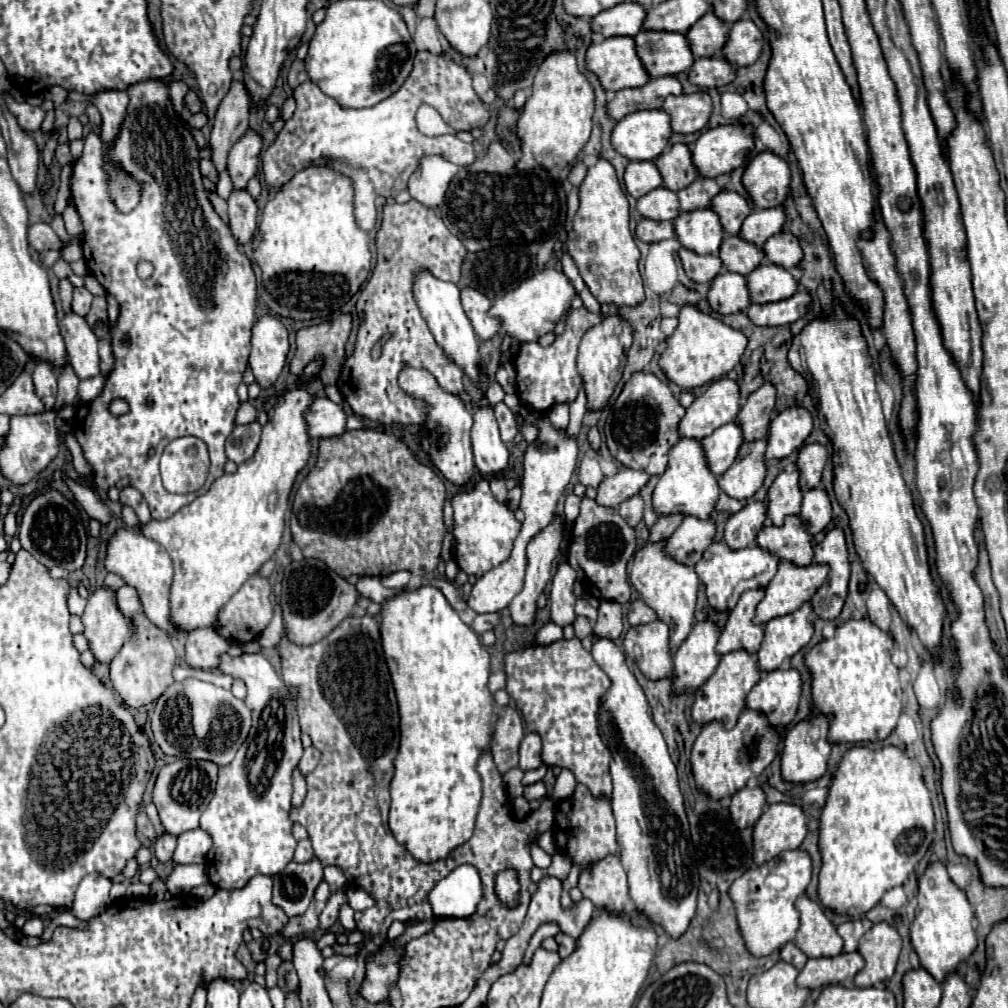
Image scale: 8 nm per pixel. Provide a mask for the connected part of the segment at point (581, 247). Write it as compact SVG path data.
M598 158L598 162L588 168L588 174L586 174L584 182L580 184L580 208L574 216L572 238L566 240L568 254L574 258L578 270L580 270L580 276L584 278L586 286L590 288L590 292L594 294L594 298L598 302L608 302L614 306L636 306L644 300L642 278L638 272L640 250L634 242L634 236L630 232L628 222L630 222L630 204L628 204L624 190L620 188L620 182L616 178L616 170L608 160Z

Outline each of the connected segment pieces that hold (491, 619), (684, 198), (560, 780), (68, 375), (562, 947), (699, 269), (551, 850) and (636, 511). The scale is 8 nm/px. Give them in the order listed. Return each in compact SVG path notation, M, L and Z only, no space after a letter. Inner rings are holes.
M480 614L480 616L476 616L476 618L472 620L470 628L472 628L476 634L482 634L482 632L486 632L486 630L492 630L496 624L498 624L498 616L496 616L496 614Z
M700 178L694 184L690 184L688 188L678 192L678 200L680 200L680 210L682 212L692 212L692 210L702 210L708 208L712 204L712 198L716 194L720 194L724 188L716 184L716 180L710 178Z
M562 770L562 772L560 772L560 776L556 778L556 788L554 788L552 798L554 798L556 802L566 800L566 798L570 798L570 796L574 794L574 790L576 790L574 774L572 774L570 770Z
M64 364L58 368L58 396L54 408L60 408L64 404L76 402L76 388L78 388L78 376L70 364Z
M558 932L558 934L554 936L554 940L558 942L558 954L560 954L560 958L566 958L566 956L572 954L572 950L574 950L574 946L576 946L576 940L574 940L574 938L570 938L570 936L564 934L564 932Z
M680 248L678 256L682 260L686 276L694 282L712 282L722 270L722 260L718 256L700 256L688 248Z
M552 831L544 832L538 840L538 845L551 855L557 852Z
M632 496L618 506L620 516L624 516L624 520L628 520L630 526L636 526L642 520L642 510L644 510L644 504L640 496Z

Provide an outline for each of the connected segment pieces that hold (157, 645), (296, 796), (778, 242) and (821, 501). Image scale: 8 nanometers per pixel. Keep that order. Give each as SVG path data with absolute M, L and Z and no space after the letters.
M142 612L132 616L132 634L124 642L122 650L114 656L110 662L110 680L120 694L120 698L132 706L132 708L142 708L150 702L156 702L164 690L174 682L172 678L172 668L176 664L176 652L172 648L170 636L156 628Z
M294 768L294 774L292 774L292 782L294 782L294 794L292 794L292 804L298 806L302 804L304 796L306 796L306 780L300 772L300 768Z
M788 230L768 238L762 248L764 248L764 254L766 254L768 262L778 264L778 266L782 266L786 270L796 268L800 264L802 256L804 256L798 238Z
M812 488L804 492L800 518L806 522L810 534L818 534L828 526L828 522L832 520L832 506L824 488Z

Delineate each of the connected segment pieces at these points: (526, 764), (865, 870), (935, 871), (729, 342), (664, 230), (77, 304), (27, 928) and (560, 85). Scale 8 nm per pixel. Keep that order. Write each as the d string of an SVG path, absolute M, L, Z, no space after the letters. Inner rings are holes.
M526 732L522 744L520 744L520 768L526 770L536 770L540 768L542 760L540 760L540 750L542 750L542 742L540 736L536 736L534 732Z
M866 746L850 748L834 776L826 806L820 816L820 854L822 870L818 874L818 896L822 904L838 914L862 916L874 908L882 894L894 886L902 886L914 872L916 864L928 852L934 838L934 812L930 792L918 772L918 762L908 758L898 746L882 746L878 750Z
M940 862L930 864L918 880L918 908L910 926L910 940L922 968L932 974L936 982L944 982L944 976L948 976L948 972L956 972L958 964L966 962L976 950L972 918L972 906L966 900L966 894L950 880L946 866Z
M686 304L678 314L676 332L666 338L666 350L660 356L660 368L672 382L690 390L728 374L740 362L746 344L748 338L740 330L724 324L712 314L698 310L692 304Z
M642 218L636 226L636 236L642 242L660 242L660 240L668 240L674 238L674 224L672 222L658 222L658 220L650 220L650 218Z
M74 288L74 298L72 298L72 310L80 316L86 316L90 312L92 304L92 294L86 288Z
M38 916L28 918L26 924L24 924L24 928L22 928L22 932L24 932L26 936L40 936L40 934L44 932L44 922L42 922L42 918L38 918Z
M550 52L534 76L532 94L518 120L518 136L522 140L522 158L518 160L518 168L542 166L550 170L554 166L564 168L572 164L590 138L594 98L594 88L578 70L574 52Z

